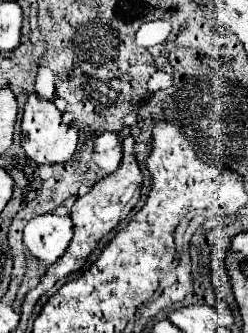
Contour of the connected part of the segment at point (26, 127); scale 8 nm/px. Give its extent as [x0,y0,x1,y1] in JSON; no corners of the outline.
[21,93,79,165]

